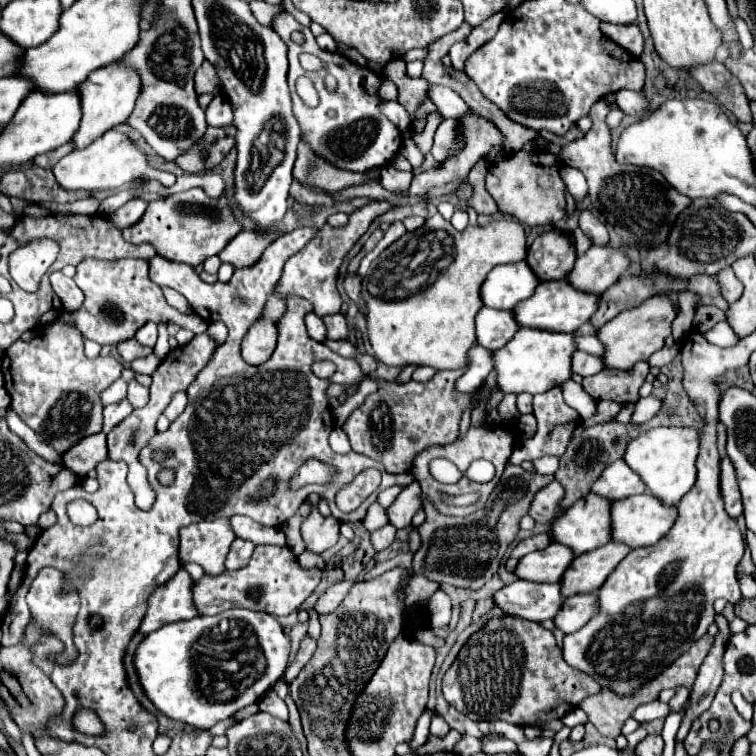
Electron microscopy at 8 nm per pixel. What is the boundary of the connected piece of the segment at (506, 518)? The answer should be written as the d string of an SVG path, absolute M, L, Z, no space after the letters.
M506 465L500 485L490 495L488 505L466 519L442 515L434 503L422 495L428 519L418 527L422 535L422 547L414 555L412 573L424 575L436 583L466 585L466 589L484 587L484 583L496 575L506 549L516 539L520 531L520 519L528 513L534 495L550 481L554 481L554 475L538 475L524 471L518 465Z

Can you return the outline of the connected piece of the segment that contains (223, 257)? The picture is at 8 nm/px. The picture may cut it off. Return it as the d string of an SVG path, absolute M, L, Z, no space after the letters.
M242 229L218 257L222 263L230 263L234 269L252 267L262 257L262 251L266 251L272 239L278 239L278 235L282 233L270 231L270 235L258 235L254 229Z

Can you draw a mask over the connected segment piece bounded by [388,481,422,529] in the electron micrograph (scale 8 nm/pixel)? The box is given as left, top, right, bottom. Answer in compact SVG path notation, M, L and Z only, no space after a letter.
M414 481L412 485L408 485L400 495L398 499L388 507L388 517L390 517L390 523L398 529L404 529L410 525L414 513L418 511L418 507L422 505L420 501L420 485L418 481Z

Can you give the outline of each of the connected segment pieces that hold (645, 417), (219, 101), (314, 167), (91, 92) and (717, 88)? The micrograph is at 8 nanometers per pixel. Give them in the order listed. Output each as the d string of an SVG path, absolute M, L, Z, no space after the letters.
M648 395L648 397L640 399L640 401L636 403L636 411L634 411L634 415L632 415L632 421L634 421L634 423L650 421L650 419L658 413L660 405L662 405L662 401L660 401L658 397L654 397L654 395Z
M216 95L210 107L206 109L206 119L210 127L226 127L232 125L232 107L224 95Z
M302 141L298 145L298 157L294 163L294 179L302 185L312 185L322 189L324 193L338 193L342 189L368 183L372 179L378 179L380 171L366 171L366 173L354 173L354 171L342 171L334 167L332 163L326 163L320 155L314 155L310 151L310 145Z
M112 63L112 65L106 65L102 69L96 69L94 73L90 73L90 79L86 79L82 83L82 87L78 87L80 105L82 105L82 123L72 139L76 149L86 147L88 143L98 139L108 129L112 129L120 123L126 123L126 119L130 117L134 103L140 95L140 87L142 87L140 81L142 81L140 75L126 63Z
M712 61L708 65L696 65L688 73L702 85L704 91L712 93L718 99L718 103L722 103L728 111L732 111L738 121L742 123L752 121L744 87L722 63Z

